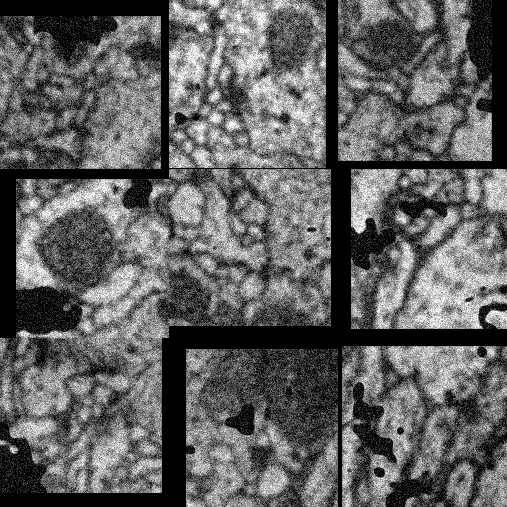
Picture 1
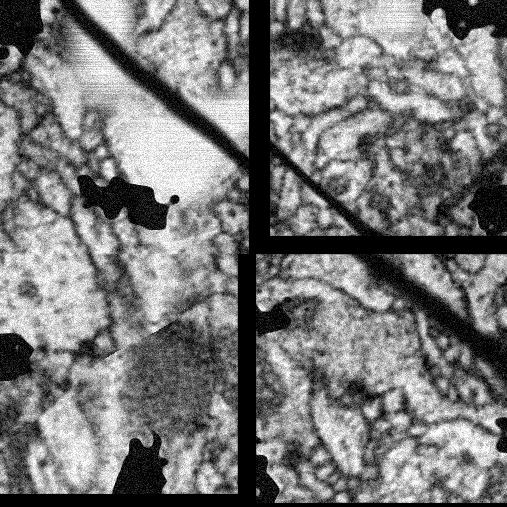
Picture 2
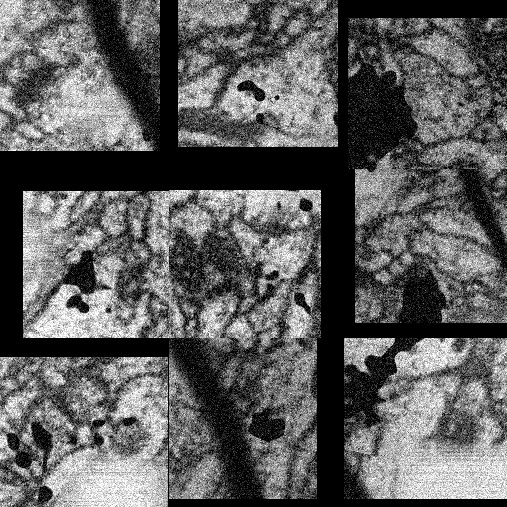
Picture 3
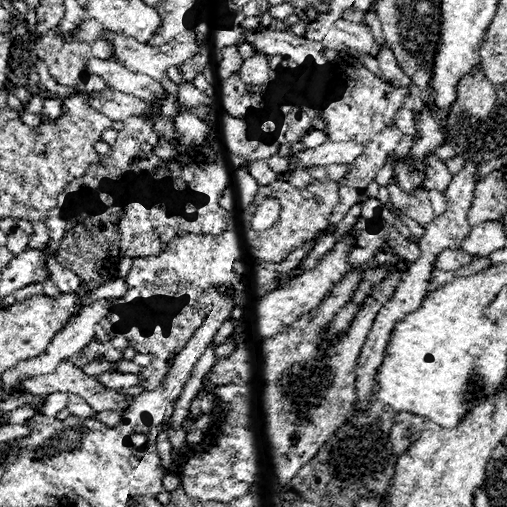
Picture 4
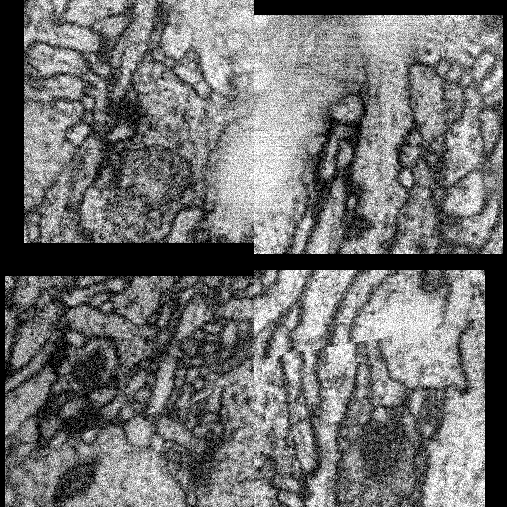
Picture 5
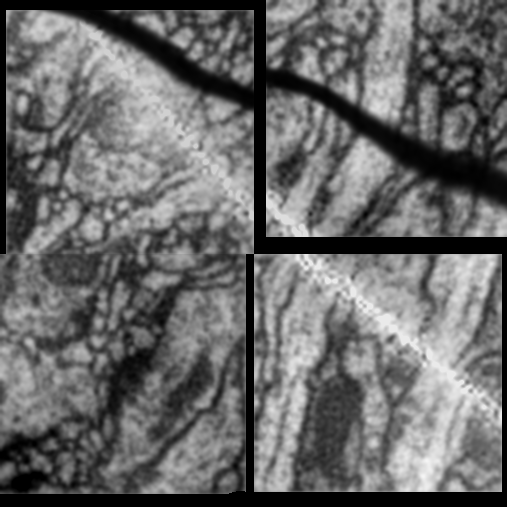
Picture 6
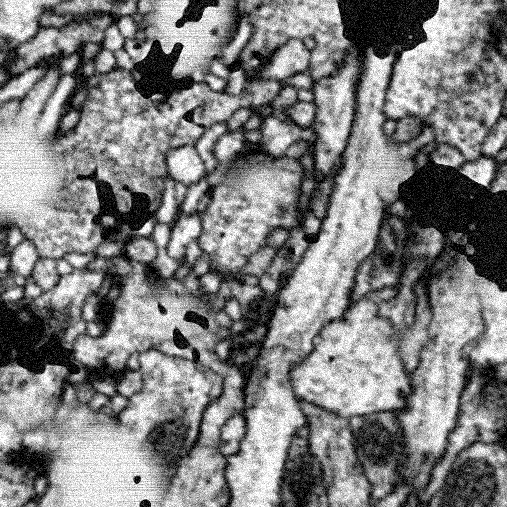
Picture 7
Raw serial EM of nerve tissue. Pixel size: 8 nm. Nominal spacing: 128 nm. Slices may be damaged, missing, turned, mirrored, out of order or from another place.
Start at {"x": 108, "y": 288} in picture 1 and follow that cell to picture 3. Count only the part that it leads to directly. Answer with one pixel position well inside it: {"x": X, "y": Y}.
{"x": 58, "y": 480}

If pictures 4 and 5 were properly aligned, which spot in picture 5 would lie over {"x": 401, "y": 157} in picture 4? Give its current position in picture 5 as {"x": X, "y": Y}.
{"x": 359, "y": 141}

